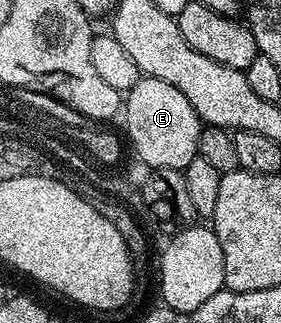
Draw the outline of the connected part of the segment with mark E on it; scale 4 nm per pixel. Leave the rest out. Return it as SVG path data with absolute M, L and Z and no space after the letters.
M141 76L126 92L122 102L122 119L128 129L128 138L136 149L135 157L157 170L170 168L183 171L190 160L198 157L202 123L190 100L166 84L166 80Z

